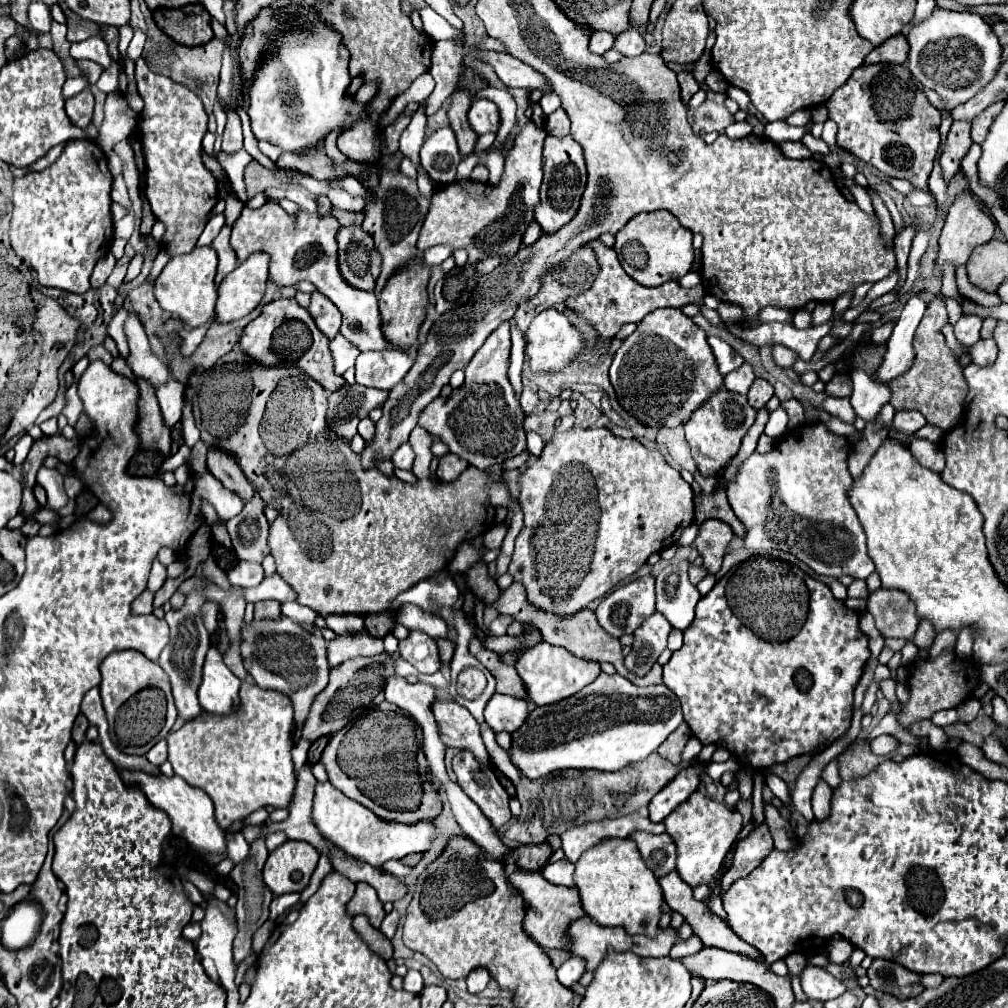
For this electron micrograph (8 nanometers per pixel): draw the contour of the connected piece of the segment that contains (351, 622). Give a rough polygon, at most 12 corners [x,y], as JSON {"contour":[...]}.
{"contour":[[329,615],[329,629],[336,634],[359,633],[364,616]]}

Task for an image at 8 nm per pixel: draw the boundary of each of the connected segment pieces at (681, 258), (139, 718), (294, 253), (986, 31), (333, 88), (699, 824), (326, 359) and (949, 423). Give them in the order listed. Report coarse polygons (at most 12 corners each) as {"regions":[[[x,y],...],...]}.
{"regions":[[[667,210],[615,234],[623,270],[643,286],[691,270],[693,234]],[[137,650],[101,662],[111,740],[143,756],[177,720],[169,678]],[[273,201],[243,208],[231,246],[269,280],[313,282],[359,350],[391,348],[373,292],[337,268],[339,222]],[[937,6],[911,28],[907,68],[949,108],[993,80],[999,38]],[[303,8],[261,62],[247,114],[285,152],[349,128],[347,48]],[[693,792],[665,818],[677,872],[713,880],[741,814]],[[295,298],[263,306],[241,348],[263,366],[295,366],[327,392],[329,338]],[[945,304],[915,332],[915,364],[887,384],[895,410],[921,412],[951,430],[967,396],[945,346]]]}

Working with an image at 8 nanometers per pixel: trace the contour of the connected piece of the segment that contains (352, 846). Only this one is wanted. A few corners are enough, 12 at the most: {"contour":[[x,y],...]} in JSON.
{"contour":[[315,784],[313,822],[371,866],[427,852],[431,822],[385,822]]}

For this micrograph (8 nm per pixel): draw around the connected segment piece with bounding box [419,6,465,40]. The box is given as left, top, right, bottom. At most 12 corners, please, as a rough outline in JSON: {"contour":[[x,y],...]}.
{"contour":[[423,8],[423,30],[435,40],[465,36],[433,8]]}

